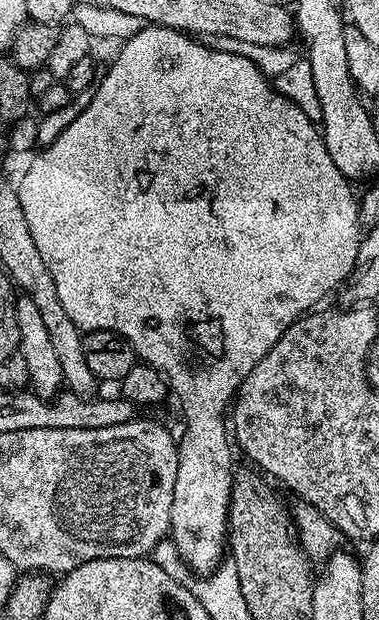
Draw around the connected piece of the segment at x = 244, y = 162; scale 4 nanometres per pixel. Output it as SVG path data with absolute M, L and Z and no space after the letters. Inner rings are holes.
M143 25L142 29L136 32L136 36L125 39L121 43L122 51L114 58L114 63L110 66L110 71L106 75L101 75L100 81L93 87L91 102L76 116L72 124L56 137L50 146L41 147L29 159L30 167L22 174L22 183L17 183L18 199L20 200L20 208L24 208L24 220L28 220L28 232L32 236L32 240L36 240L36 248L40 251L40 260L44 260L44 264L48 268L48 272L52 276L52 280L56 284L56 292L60 304L64 304L64 312L68 312L68 316L72 320L72 324L76 324L79 331L88 330L114 330L119 336L133 348L135 355L145 365L156 368L166 377L169 389L178 397L178 402L182 405L182 414L186 417L186 435L180 438L177 443L178 448L178 467L176 468L176 488L172 492L172 508L170 509L170 533L178 555L186 561L186 565L190 567L195 575L205 576L213 574L218 568L219 562L223 561L224 551L228 546L228 519L230 517L230 489L234 486L235 466L230 459L230 446L228 441L228 426L222 423L222 413L227 413L228 407L233 403L240 384L248 376L248 372L252 372L252 368L256 368L256 364L260 364L260 360L264 360L266 353L276 344L276 340L303 314L313 311L319 305L325 294L330 294L339 289L345 283L346 277L349 276L356 264L356 252L358 251L358 243L360 241L360 230L358 234L358 220L360 221L360 206L356 201L356 194L350 191L352 186L351 179L345 178L340 172L340 168L336 168L336 164L332 164L332 156L328 156L328 148L324 144L319 127L293 102L290 98L281 98L276 91L273 90L271 83L265 74L262 74L256 68L256 64L252 64L252 60L248 60L244 56L236 56L228 52L220 52L206 46L205 41L199 40L197 37L184 34L181 30L170 30L167 26Z

